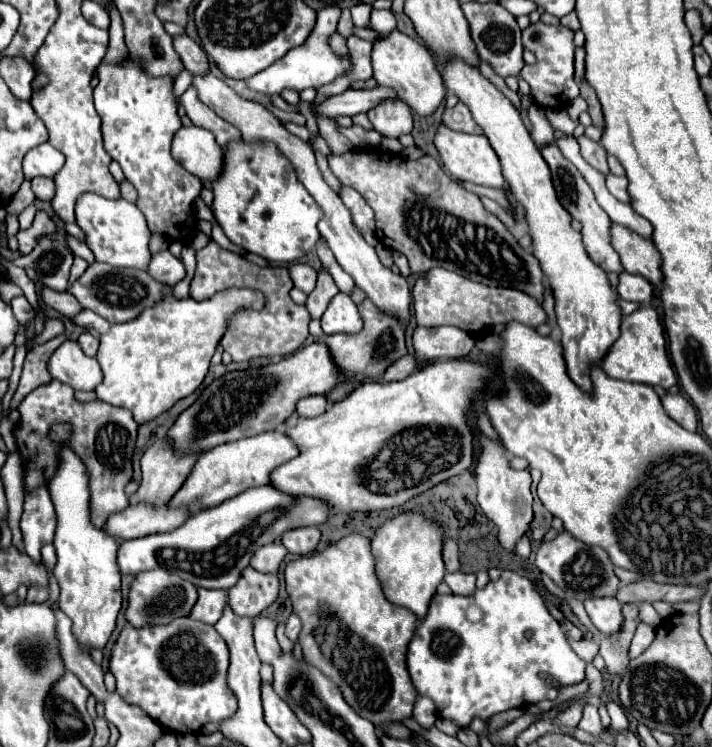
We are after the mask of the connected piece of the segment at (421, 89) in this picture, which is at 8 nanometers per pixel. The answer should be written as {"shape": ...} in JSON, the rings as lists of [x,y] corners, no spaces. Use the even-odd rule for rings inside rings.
{"shape":[[[396,29],[384,39],[374,41],[372,67],[374,67],[374,79],[378,81],[378,85],[394,89],[396,95],[404,99],[420,117],[434,115],[446,97],[444,81],[436,69],[436,63],[428,55],[428,49],[420,41],[414,41]]]}

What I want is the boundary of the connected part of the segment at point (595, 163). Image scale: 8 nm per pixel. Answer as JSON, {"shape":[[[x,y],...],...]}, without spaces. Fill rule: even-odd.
{"shape":[[[580,135],[576,141],[578,141],[578,145],[580,145],[582,157],[584,157],[592,167],[596,167],[600,173],[606,175],[606,173],[608,173],[608,161],[606,161],[608,153],[604,151],[604,147],[602,147],[600,143],[588,139],[586,135]]]}

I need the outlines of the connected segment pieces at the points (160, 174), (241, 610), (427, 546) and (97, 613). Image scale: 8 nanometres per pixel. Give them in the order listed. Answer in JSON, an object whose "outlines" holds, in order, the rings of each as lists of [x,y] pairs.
{"outlines":[[[[130,59],[124,65],[100,65],[94,105],[102,117],[104,147],[120,163],[126,179],[138,191],[138,209],[144,213],[152,233],[186,239],[196,225],[192,203],[202,193],[202,181],[188,173],[170,155],[172,137],[182,127],[178,105],[172,97],[172,79],[148,77]]],[[[248,565],[240,581],[228,591],[228,603],[240,617],[258,617],[278,599],[278,587],[276,573],[260,573]]],[[[406,511],[382,523],[372,537],[372,553],[376,557],[376,571],[384,585],[386,599],[414,611],[416,617],[424,617],[436,587],[446,575],[442,549],[444,529],[432,525],[432,521],[424,521],[424,513],[420,511]]],[[[64,449],[60,455],[60,469],[50,481],[48,491],[58,515],[58,527],[54,535],[58,557],[54,577],[60,585],[58,607],[72,619],[72,635],[76,637],[82,651],[90,653],[92,649],[104,649],[116,627],[116,617],[122,607],[120,573],[116,567],[118,543],[92,525],[88,509],[88,475],[84,463],[70,449]]]]}

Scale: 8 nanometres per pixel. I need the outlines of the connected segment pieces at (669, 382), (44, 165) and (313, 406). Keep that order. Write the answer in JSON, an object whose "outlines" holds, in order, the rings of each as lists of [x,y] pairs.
{"outlines":[[[[640,307],[638,311],[626,315],[622,319],[622,333],[614,341],[614,345],[608,349],[604,359],[600,361],[602,371],[608,377],[622,379],[622,381],[638,381],[646,385],[662,385],[664,389],[670,389],[678,383],[678,377],[670,365],[668,353],[666,353],[666,339],[664,329],[660,323],[658,313],[652,307]]],[[[50,143],[34,147],[22,161],[26,179],[38,177],[38,175],[54,177],[62,165],[64,165],[64,155],[58,149],[54,149]]],[[[306,395],[298,401],[296,405],[296,413],[302,417],[318,417],[326,411],[326,397],[324,395]]]]}

